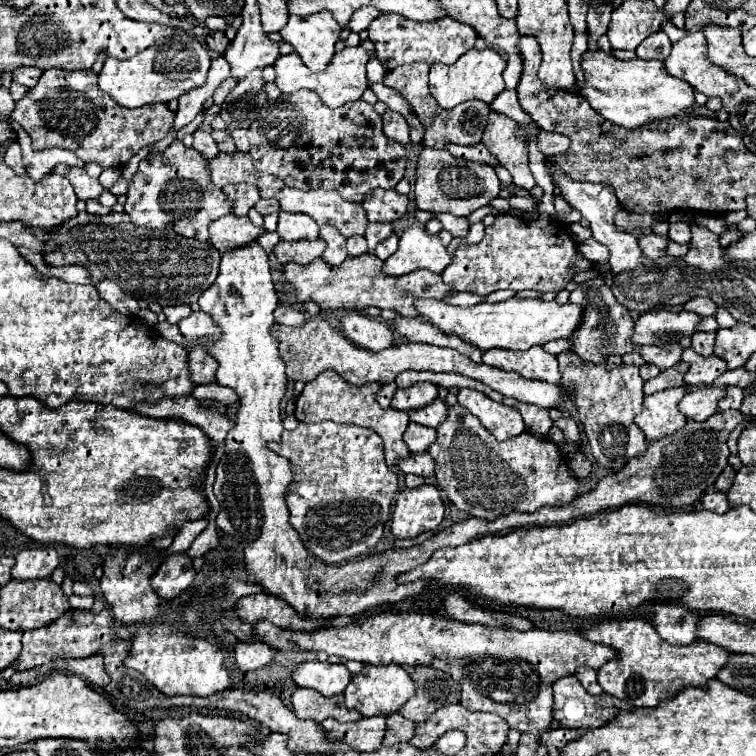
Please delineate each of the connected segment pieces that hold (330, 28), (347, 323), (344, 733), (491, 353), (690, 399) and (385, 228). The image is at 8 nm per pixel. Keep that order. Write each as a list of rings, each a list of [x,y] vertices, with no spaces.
[[[320,11],[310,17],[290,17],[280,35],[296,49],[312,71],[326,71],[336,53],[334,45],[340,31],[342,27],[336,23],[332,13]]]
[[[348,311],[340,317],[344,335],[354,343],[368,351],[382,351],[392,347],[390,327],[378,319],[360,315],[358,311]]]
[[[364,717],[354,723],[340,723],[336,719],[328,719],[322,723],[328,731],[330,739],[340,739],[358,751],[376,751],[384,739],[386,719],[384,717]]]
[[[530,347],[526,351],[494,348],[482,353],[482,361],[490,367],[520,373],[524,379],[560,383],[556,355],[546,353],[542,347]]]
[[[720,385],[720,387],[702,387],[702,389],[696,389],[696,391],[686,393],[678,407],[680,407],[680,411],[682,411],[688,419],[704,421],[704,419],[708,419],[712,413],[716,413],[718,401],[720,401],[724,395],[726,395],[726,385]]]
[[[370,223],[366,231],[366,241],[368,241],[368,253],[374,253],[374,247],[388,239],[394,233],[392,223]]]

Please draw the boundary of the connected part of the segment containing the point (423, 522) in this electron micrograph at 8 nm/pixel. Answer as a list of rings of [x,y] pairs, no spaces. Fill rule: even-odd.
[[[420,485],[416,489],[400,491],[394,515],[392,535],[396,539],[418,537],[424,531],[436,529],[444,519],[444,503],[434,485]]]

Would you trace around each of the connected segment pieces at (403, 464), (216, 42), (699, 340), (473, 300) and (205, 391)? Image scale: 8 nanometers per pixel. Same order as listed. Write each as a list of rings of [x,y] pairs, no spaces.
[[[414,453],[406,459],[398,459],[398,469],[428,479],[434,477],[434,459],[428,453]]]
[[[222,31],[208,33],[206,43],[208,43],[208,47],[210,47],[212,51],[216,51],[216,53],[224,53],[224,51],[226,51],[226,47],[228,47],[228,39],[226,39],[226,35],[224,35]]]
[[[694,333],[692,335],[692,347],[698,355],[712,355],[714,353],[714,339],[716,339],[716,333]]]
[[[454,293],[454,295],[452,295],[452,297],[448,297],[446,301],[448,301],[448,303],[452,303],[452,305],[470,307],[470,305],[484,303],[484,297],[480,297],[480,295],[474,295],[474,293]]]
[[[218,383],[194,385],[192,395],[194,395],[196,399],[214,399],[214,401],[226,405],[226,407],[230,407],[230,405],[234,405],[234,403],[238,401],[238,395],[236,395],[232,389],[222,387],[222,385],[218,385]]]

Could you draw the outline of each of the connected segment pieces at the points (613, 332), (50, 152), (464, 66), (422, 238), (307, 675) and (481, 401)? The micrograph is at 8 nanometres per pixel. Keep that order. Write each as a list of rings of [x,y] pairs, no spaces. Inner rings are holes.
[[[602,277],[578,285],[570,293],[570,303],[584,305],[584,323],[580,323],[580,331],[572,335],[574,339],[572,351],[576,351],[580,357],[588,357],[596,363],[596,359],[608,359],[614,353],[626,355],[634,349],[634,345],[630,343],[632,317],[620,303],[616,303],[610,287],[604,283]]]
[[[18,131],[18,143],[22,147],[26,171],[34,181],[40,181],[46,173],[50,173],[56,163],[64,163],[68,167],[79,168],[86,165],[82,159],[72,155],[72,151],[64,151],[64,149],[58,149],[58,147],[50,147],[50,149],[44,149],[44,151],[34,151],[30,141],[28,141],[28,135],[24,131]]]
[[[470,49],[464,53],[454,65],[432,65],[430,69],[430,93],[436,99],[436,103],[444,109],[452,109],[462,101],[478,99],[484,103],[492,103],[502,91],[504,91],[504,79],[502,71],[506,67],[506,61],[500,57],[500,53],[492,49]]]
[[[414,225],[402,233],[398,251],[384,261],[384,273],[406,275],[416,269],[442,273],[450,263],[452,259],[440,237],[426,233],[422,225]]]
[[[304,661],[294,667],[292,679],[298,687],[310,687],[326,697],[332,697],[348,687],[350,671],[342,663]]]
[[[460,389],[458,405],[468,409],[472,415],[476,415],[480,419],[480,423],[498,441],[506,441],[506,439],[516,437],[526,431],[524,421],[520,419],[520,413],[514,407],[496,403],[476,389]]]

